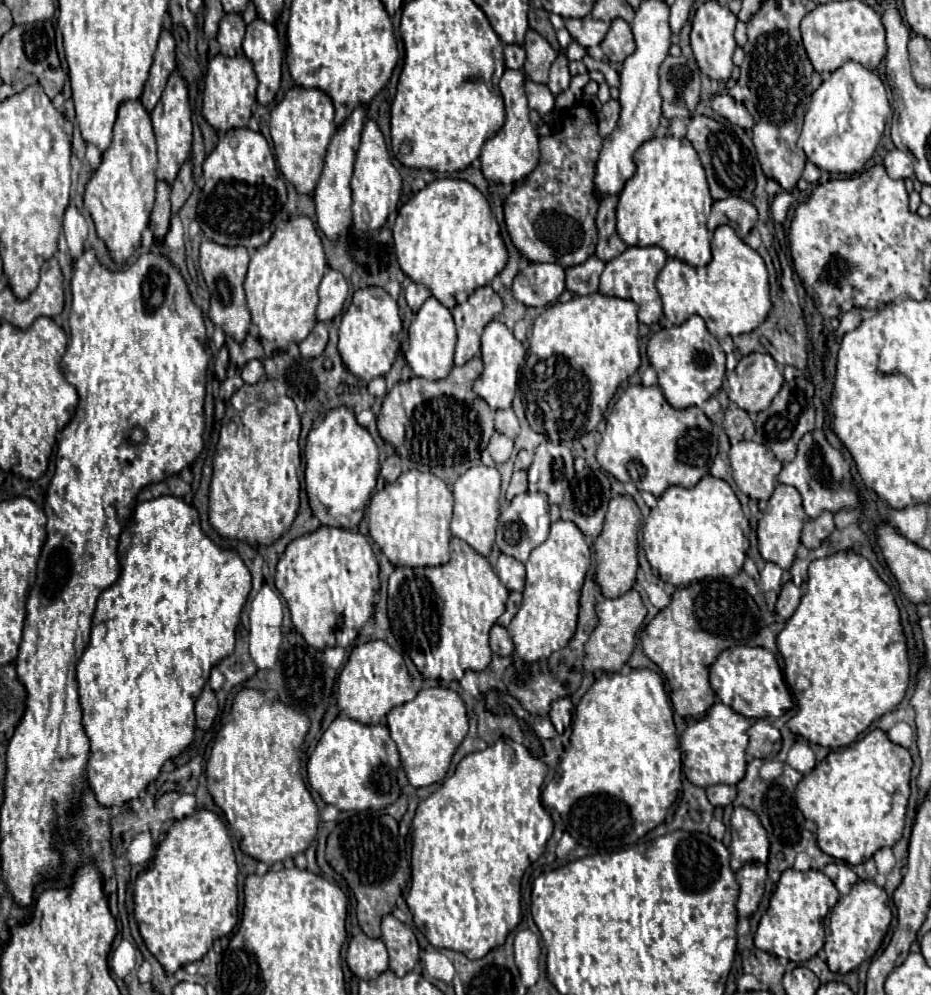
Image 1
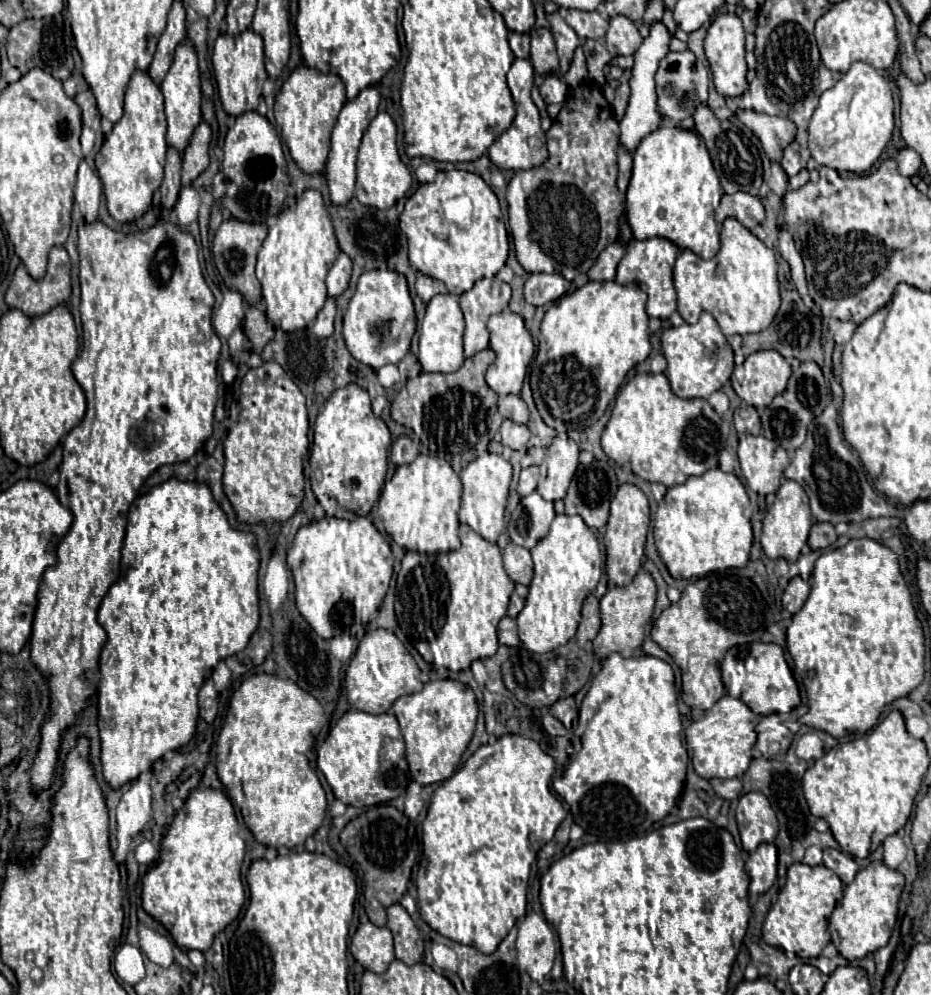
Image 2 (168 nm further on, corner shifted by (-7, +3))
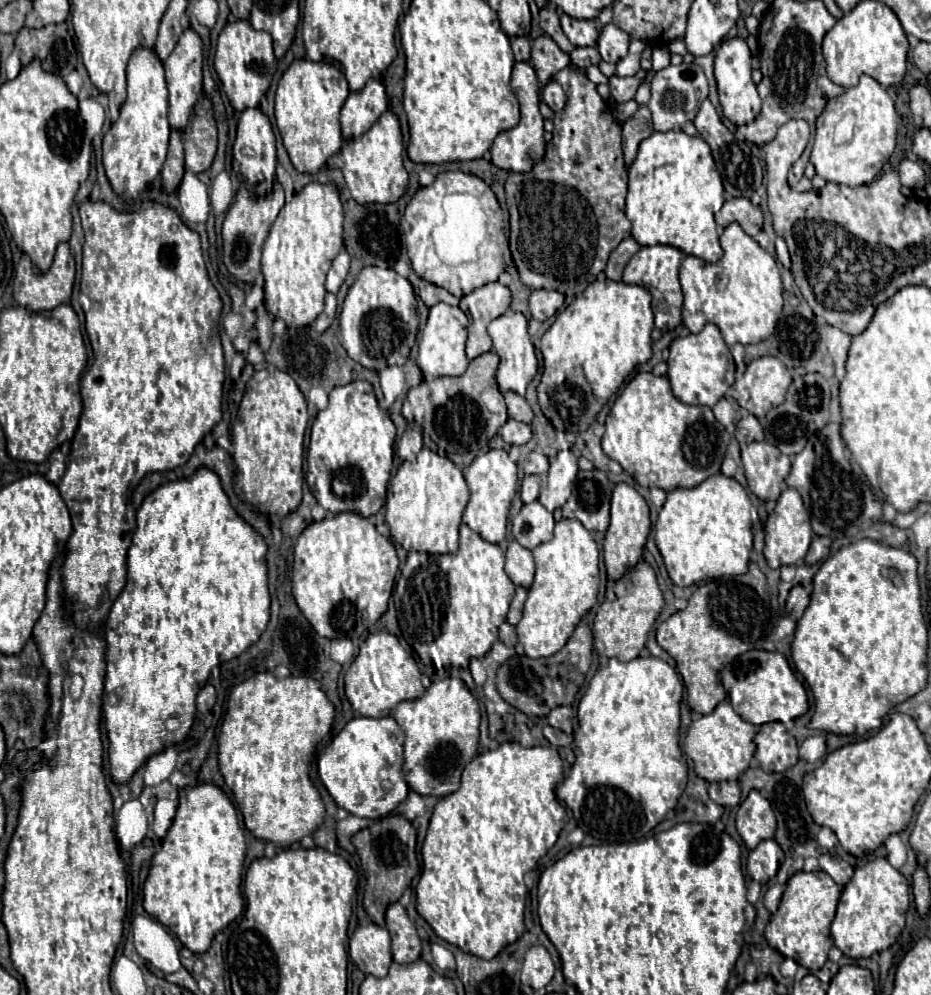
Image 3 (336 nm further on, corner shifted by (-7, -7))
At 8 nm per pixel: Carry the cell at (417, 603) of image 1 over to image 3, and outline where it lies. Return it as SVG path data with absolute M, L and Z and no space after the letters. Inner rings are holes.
M466 524L460 526L460 548L456 554L430 556L412 550L392 594L402 636L416 650L422 664L430 666L434 662L434 650L438 650L448 666L460 668L466 668L472 658L482 658L490 652L492 644L498 640L498 626L506 622L512 596L514 584L504 572L504 552L498 544L482 540L480 534L476 534Z

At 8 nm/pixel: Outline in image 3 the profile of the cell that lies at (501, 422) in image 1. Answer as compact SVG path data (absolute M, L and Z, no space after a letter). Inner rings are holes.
M506 392L504 398L506 398L506 406L508 406L508 416L510 416L510 418L522 420L522 422L526 422L526 424L532 422L534 414L532 414L532 408L530 408L530 404L526 402L524 396L520 396L520 394L516 394L516 392Z

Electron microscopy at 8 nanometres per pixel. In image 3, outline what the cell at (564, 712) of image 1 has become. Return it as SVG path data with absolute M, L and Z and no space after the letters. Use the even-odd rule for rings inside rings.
M556 706L554 710L551 710L548 714L548 724L554 726L554 728L562 730L566 734L572 734L572 719L574 712L570 706Z

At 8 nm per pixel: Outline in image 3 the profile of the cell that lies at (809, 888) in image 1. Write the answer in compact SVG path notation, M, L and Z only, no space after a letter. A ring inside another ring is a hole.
M796 872L788 882L782 894L778 912L772 916L766 926L768 944L778 950L782 956L796 960L800 966L816 972L820 970L832 948L830 924L836 914L836 904L840 898L840 886L824 872Z

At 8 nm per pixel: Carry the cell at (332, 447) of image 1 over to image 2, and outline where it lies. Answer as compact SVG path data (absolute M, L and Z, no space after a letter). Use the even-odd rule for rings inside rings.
M348 384L328 398L324 410L316 418L310 452L310 484L326 516L346 520L368 516L384 486L390 444L390 432L386 424L374 416L366 390Z

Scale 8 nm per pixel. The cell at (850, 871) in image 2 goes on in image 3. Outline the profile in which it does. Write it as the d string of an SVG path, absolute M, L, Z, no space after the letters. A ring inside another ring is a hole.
M822 854L818 858L818 862L820 862L820 868L824 872L828 872L830 878L838 886L846 886L850 882L850 876L854 874L854 868L848 862L844 862L840 856L836 856L836 854Z

